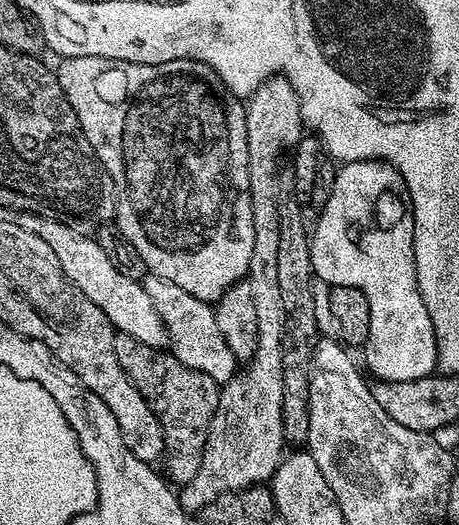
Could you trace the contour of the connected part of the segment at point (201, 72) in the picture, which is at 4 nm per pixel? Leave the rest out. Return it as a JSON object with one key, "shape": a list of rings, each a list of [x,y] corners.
{"shape":[[[67,56],[60,63],[61,65],[56,65],[55,68],[59,86],[63,86],[63,94],[67,102],[71,102],[71,110],[75,110],[79,118],[79,126],[85,132],[85,139],[95,149],[95,155],[102,168],[109,171],[109,177],[113,180],[113,188],[117,192],[115,225],[117,224],[118,230],[121,231],[120,239],[135,246],[135,250],[143,254],[143,262],[152,275],[167,278],[167,282],[175,282],[175,286],[187,290],[187,294],[200,300],[220,300],[233,284],[246,279],[255,243],[251,194],[248,190],[246,105],[230,93],[206,64],[198,60],[176,60],[166,64],[132,64],[98,56]]]}

